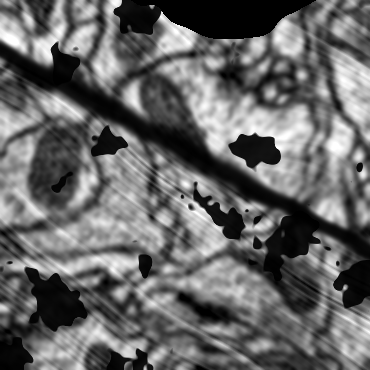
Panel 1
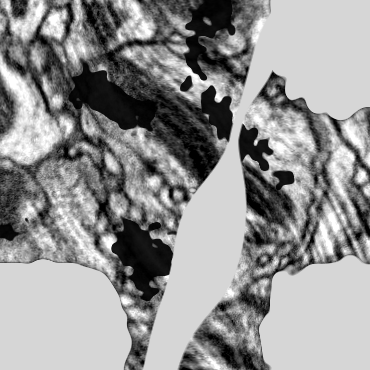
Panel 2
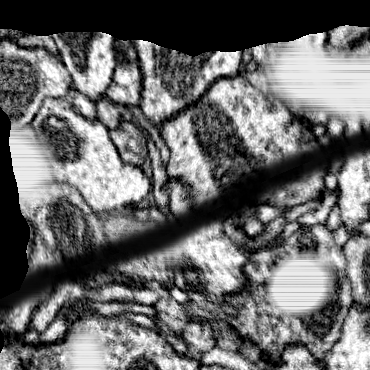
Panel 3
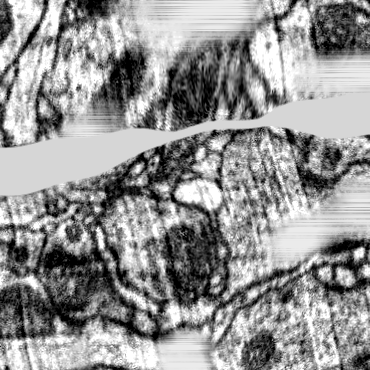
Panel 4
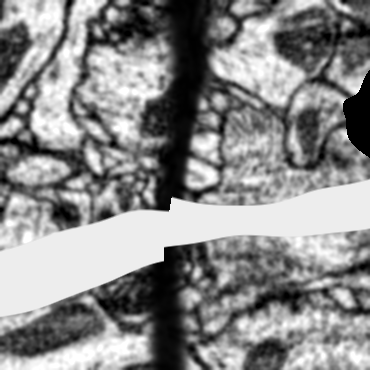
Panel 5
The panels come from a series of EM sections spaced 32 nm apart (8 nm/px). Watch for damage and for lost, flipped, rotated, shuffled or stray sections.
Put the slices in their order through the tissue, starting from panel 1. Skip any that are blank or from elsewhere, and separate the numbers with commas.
1, 2, 3, 5, 4

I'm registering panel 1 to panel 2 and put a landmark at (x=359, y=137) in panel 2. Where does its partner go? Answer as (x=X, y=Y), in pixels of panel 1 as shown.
(x=360, y=113)

